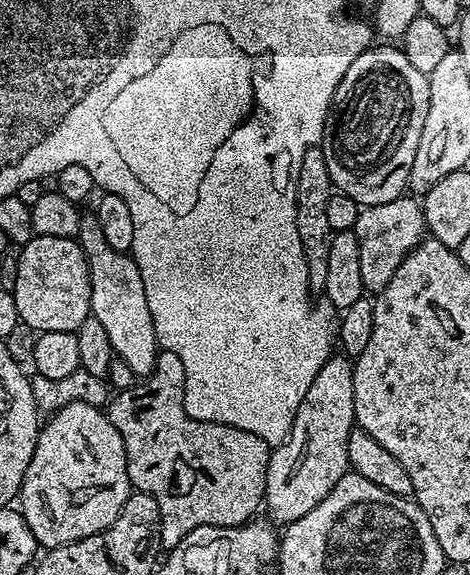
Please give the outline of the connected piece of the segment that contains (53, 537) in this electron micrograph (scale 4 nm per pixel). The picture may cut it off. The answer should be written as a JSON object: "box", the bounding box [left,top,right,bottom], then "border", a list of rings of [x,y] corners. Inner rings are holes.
{"box":[17,401,133,549],"border":[[[73,401],[73,405],[65,405],[48,419],[51,420],[48,423],[46,420],[39,428],[37,449],[33,449],[33,461],[29,461],[29,469],[25,469],[17,496],[18,510],[23,512],[36,544],[43,549],[81,541],[109,529],[123,511],[125,501],[133,494],[127,472],[125,441],[121,433],[113,429],[113,421],[109,421],[106,410],[85,405],[85,401]]]}

